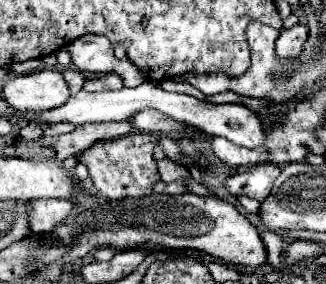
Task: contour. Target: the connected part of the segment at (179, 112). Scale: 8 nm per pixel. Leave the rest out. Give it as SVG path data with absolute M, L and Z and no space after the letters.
M144 81L142 85L130 89L130 87L124 87L120 91L102 91L102 93L88 93L88 91L78 91L76 95L72 95L64 105L56 107L56 109L50 109L50 111L44 111L44 113L18 113L20 117L28 119L28 121L42 121L42 123L60 123L60 121L70 121L74 125L84 125L84 123L100 123L100 121L126 121L128 117L132 117L136 111L142 111L142 109L156 109L156 111L162 111L164 115L176 119L176 121L182 121L182 123L188 123L192 127L198 127L202 129L204 133L208 135L218 135L218 137L224 137L236 145L242 145L242 147L258 147L264 143L266 139L266 131L264 131L264 125L262 121L258 119L258 115L244 107L244 105L238 105L238 103L222 103L222 105L214 105L210 101L198 101L196 97L190 97L190 95L180 95L180 93L168 93L168 91L162 91L156 83L152 81Z

